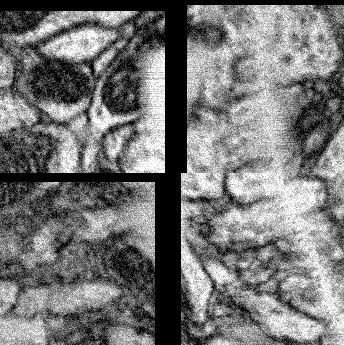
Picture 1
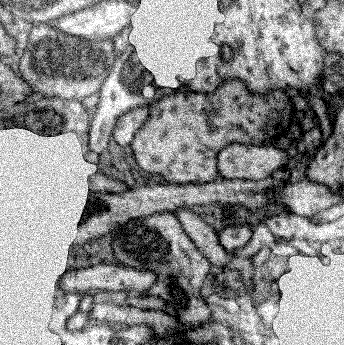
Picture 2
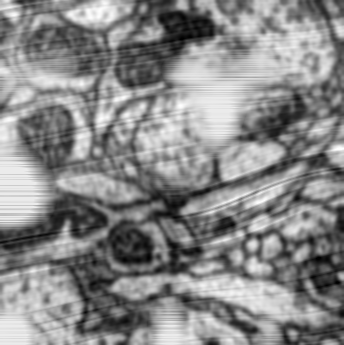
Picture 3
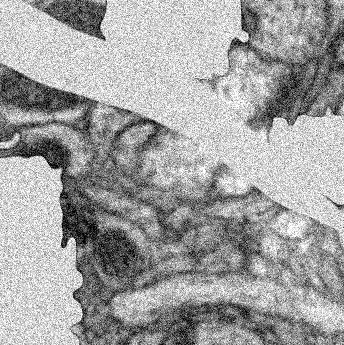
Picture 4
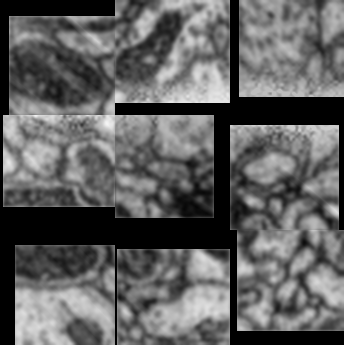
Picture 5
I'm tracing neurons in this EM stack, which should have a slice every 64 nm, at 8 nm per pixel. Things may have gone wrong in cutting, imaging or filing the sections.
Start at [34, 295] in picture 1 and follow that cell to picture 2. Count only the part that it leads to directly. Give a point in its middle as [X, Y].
[102, 277]

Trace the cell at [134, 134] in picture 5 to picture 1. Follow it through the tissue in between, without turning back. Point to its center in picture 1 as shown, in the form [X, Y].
[112, 142]

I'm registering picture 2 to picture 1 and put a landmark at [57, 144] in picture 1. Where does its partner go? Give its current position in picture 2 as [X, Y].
[61, 120]

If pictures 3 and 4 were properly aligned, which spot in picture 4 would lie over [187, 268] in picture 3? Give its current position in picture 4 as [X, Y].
[186, 276]

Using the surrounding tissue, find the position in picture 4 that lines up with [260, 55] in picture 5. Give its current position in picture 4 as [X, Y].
[272, 47]

